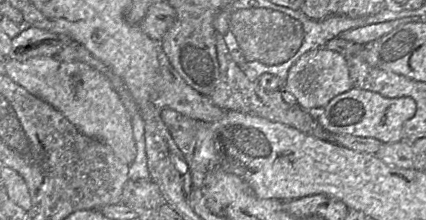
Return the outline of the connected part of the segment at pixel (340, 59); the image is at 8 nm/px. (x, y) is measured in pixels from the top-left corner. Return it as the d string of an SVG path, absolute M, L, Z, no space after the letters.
M319 48L302 55L289 69L283 89L293 94L297 104L311 115L334 97L353 88L346 58L339 52Z

